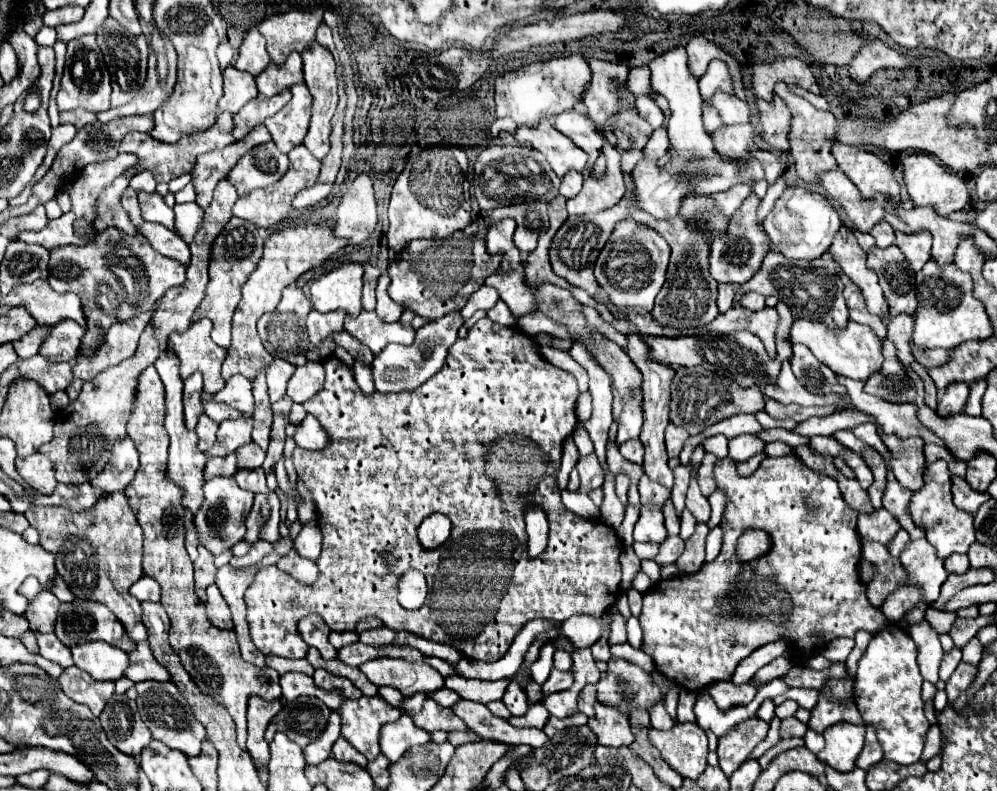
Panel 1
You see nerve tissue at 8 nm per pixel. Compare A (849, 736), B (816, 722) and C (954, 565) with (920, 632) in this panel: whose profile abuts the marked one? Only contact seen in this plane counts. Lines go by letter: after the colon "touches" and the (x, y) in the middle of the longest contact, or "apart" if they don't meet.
A: apart
B: apart
C: apart

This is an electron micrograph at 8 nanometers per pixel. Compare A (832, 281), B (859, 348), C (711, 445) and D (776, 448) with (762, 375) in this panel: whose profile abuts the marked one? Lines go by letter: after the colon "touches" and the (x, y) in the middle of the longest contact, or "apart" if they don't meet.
A: touches (788, 305)
B: touches (789, 333)
C: apart
D: apart

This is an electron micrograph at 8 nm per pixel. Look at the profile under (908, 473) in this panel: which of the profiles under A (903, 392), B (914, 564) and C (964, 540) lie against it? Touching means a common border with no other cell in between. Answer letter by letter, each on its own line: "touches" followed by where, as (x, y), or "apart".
A: apart
B: apart
C: touches (922, 480)

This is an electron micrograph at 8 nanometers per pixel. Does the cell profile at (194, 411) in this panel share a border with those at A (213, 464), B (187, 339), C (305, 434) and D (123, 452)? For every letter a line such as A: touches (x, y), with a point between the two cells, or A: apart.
A: apart
B: touches (202, 379)
C: apart
D: apart

